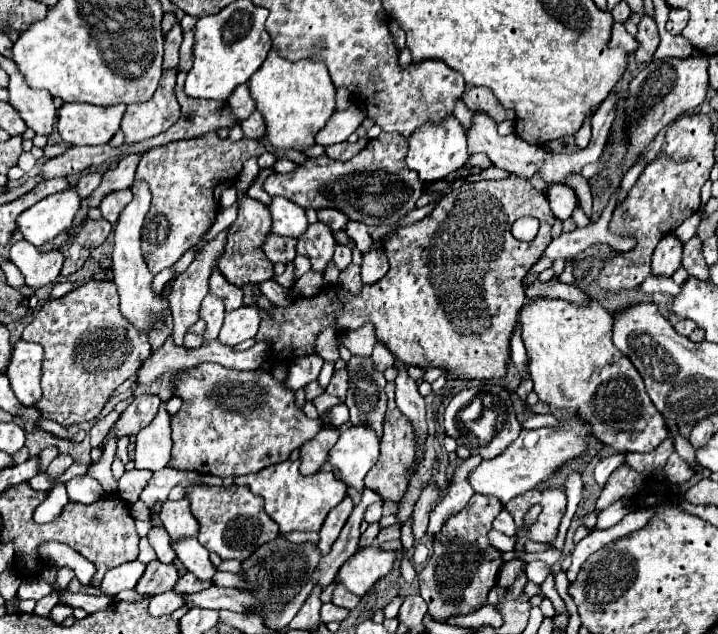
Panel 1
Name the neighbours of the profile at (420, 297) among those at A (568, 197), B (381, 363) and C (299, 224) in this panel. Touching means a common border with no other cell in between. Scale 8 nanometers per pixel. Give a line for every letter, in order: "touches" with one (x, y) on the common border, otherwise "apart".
A: touches (549, 205)
B: touches (389, 350)
C: apart

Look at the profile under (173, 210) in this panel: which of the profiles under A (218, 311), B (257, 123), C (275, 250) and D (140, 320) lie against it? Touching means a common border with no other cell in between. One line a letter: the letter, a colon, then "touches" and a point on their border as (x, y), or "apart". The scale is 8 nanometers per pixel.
A: apart
B: touches (251, 138)
C: apart
D: touches (143, 224)

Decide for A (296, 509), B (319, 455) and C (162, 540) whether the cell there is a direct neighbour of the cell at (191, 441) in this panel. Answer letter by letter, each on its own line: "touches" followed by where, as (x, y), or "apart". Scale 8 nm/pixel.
A: touches (262, 469)
B: touches (311, 438)
C: apart

